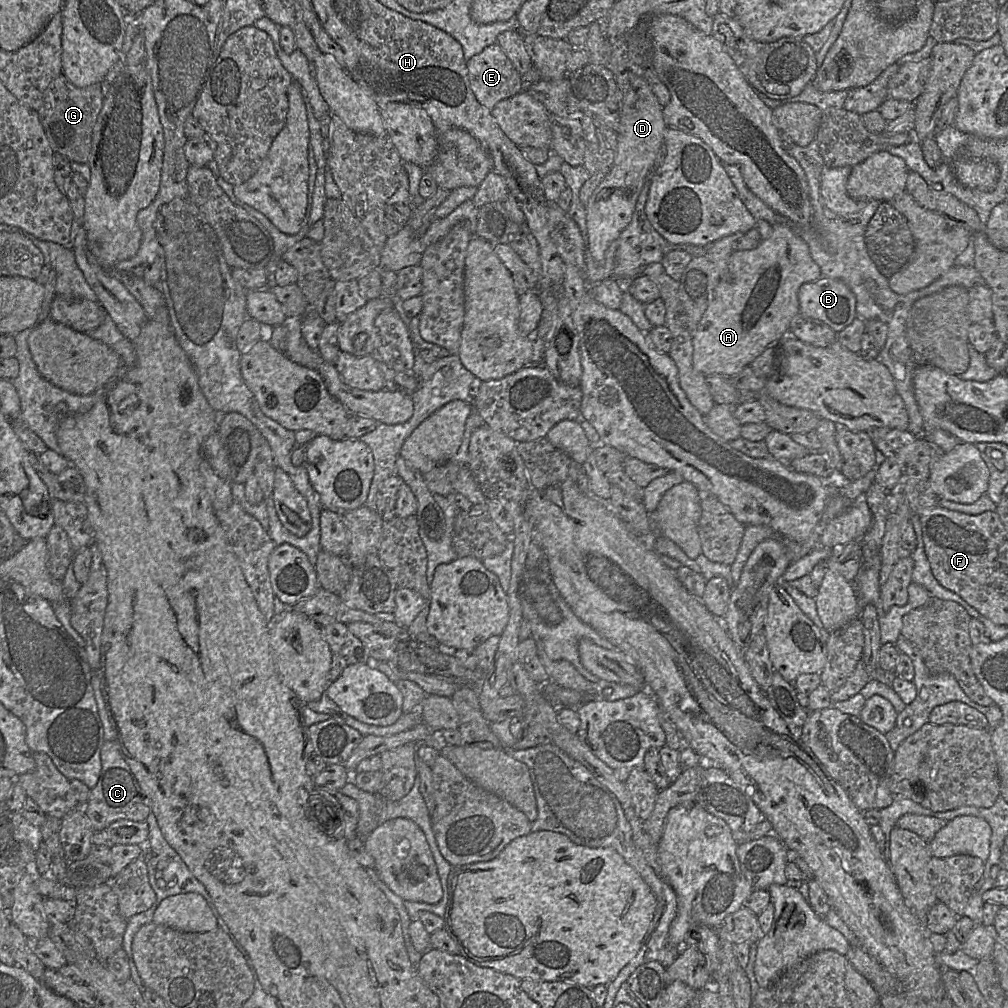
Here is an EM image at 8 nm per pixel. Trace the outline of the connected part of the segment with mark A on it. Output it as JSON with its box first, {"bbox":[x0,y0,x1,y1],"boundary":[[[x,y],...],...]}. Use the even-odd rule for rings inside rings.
{"bbox":[693,221,822,377],"boundary":[[[777,221],[769,238],[760,241],[752,250],[735,251],[730,257],[727,272],[716,286],[713,299],[693,335],[693,368],[706,377],[715,374],[734,377],[739,374],[767,348],[789,334],[791,322],[799,313],[799,289],[805,283],[822,277],[808,243],[791,226]]]}

